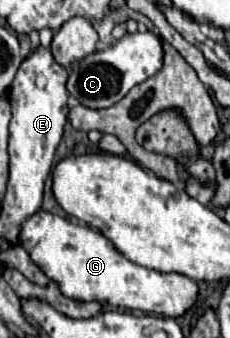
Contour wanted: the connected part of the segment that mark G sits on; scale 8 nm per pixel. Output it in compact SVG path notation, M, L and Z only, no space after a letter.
M43 209L21 225L19 245L27 249L33 263L59 285L61 293L75 301L99 301L121 309L139 309L165 317L181 317L197 299L197 285L189 277L145 269L125 259L95 229Z

